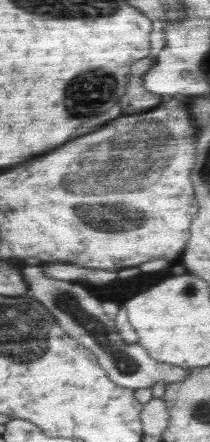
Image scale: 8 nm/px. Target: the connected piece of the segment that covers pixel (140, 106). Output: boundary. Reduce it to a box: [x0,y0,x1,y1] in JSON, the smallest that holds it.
[118,70,165,116]

